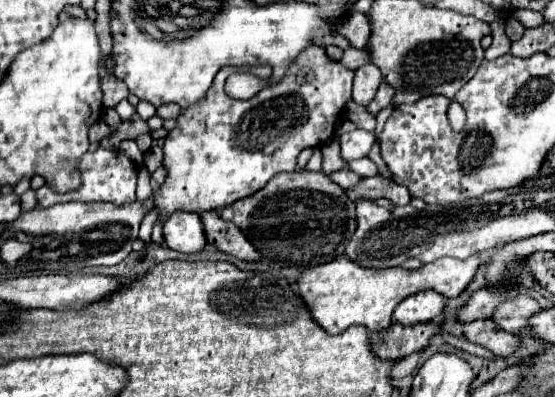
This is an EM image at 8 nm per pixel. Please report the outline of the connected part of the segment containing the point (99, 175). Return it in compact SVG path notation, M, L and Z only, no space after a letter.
M98 147L94 153L86 153L80 165L82 171L82 187L78 191L70 191L66 195L58 195L50 187L40 187L36 191L36 199L40 207L52 207L56 203L68 203L68 201L104 201L104 203L114 203L118 207L130 205L136 201L136 179L138 179L138 169L136 165L122 155L120 151L108 151Z

